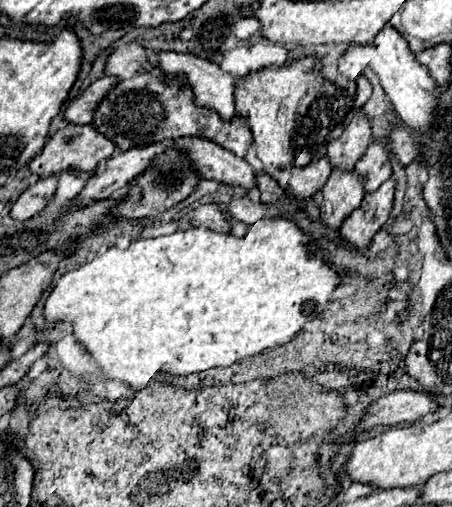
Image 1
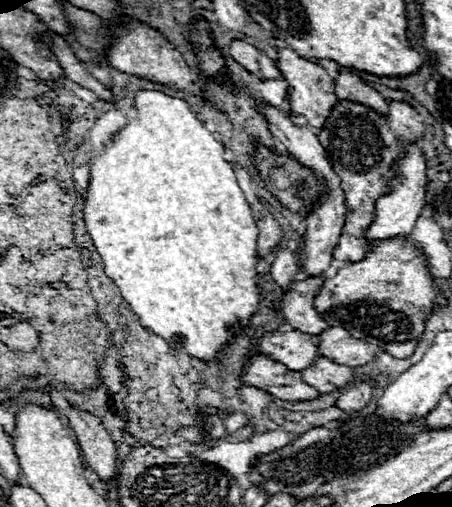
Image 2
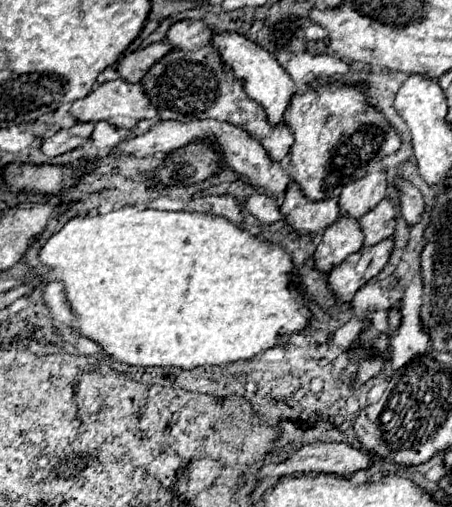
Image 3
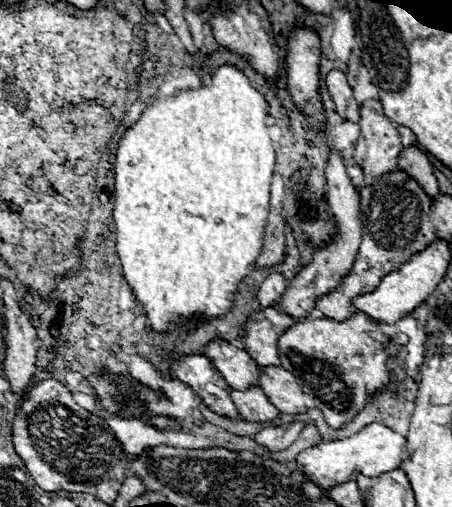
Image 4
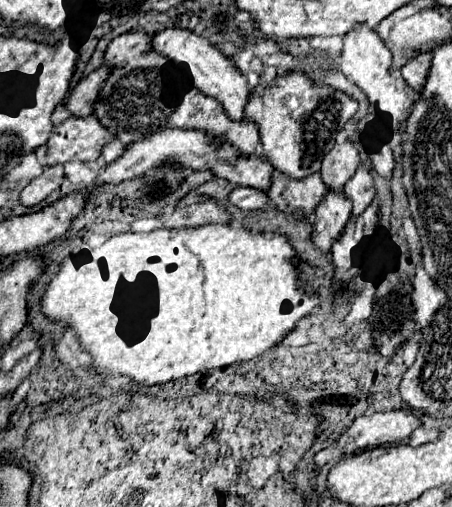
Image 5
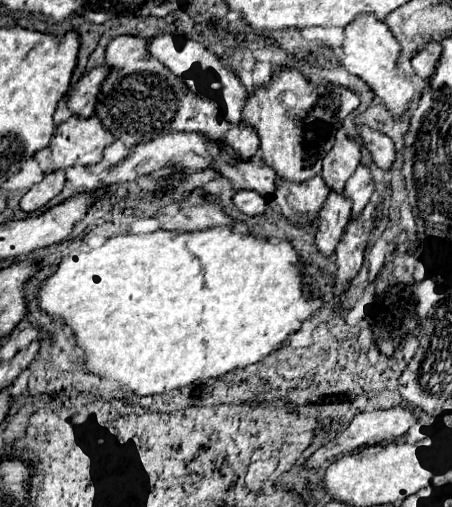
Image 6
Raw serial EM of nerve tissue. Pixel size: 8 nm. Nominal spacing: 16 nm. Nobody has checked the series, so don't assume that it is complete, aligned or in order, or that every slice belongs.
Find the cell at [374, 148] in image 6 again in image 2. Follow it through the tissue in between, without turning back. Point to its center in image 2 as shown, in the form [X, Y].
[353, 399]

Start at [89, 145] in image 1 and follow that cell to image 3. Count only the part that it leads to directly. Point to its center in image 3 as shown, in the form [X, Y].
[120, 104]

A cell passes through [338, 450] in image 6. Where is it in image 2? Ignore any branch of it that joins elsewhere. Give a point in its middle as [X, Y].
[98, 451]

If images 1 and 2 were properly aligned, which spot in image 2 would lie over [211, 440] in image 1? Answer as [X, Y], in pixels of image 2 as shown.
[29, 270]

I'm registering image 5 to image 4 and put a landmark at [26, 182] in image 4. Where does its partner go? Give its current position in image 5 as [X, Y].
[213, 461]

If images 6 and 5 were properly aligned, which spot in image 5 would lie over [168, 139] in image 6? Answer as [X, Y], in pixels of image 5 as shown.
[166, 138]

